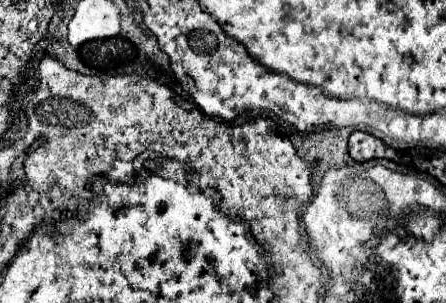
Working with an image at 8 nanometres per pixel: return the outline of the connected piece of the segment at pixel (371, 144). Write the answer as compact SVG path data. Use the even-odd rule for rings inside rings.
M353 132L349 136L349 156L357 162L365 162L371 158L385 158L387 146L367 132Z

